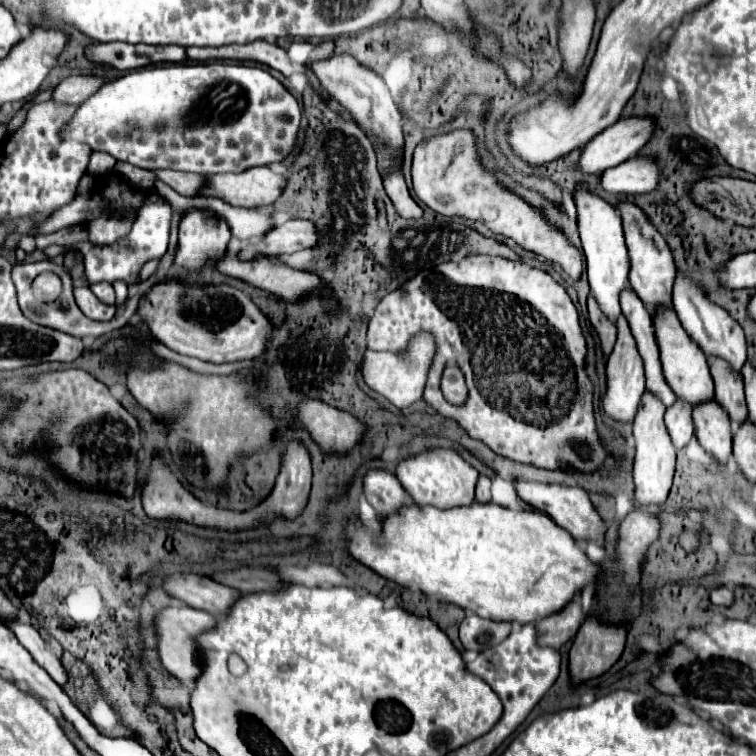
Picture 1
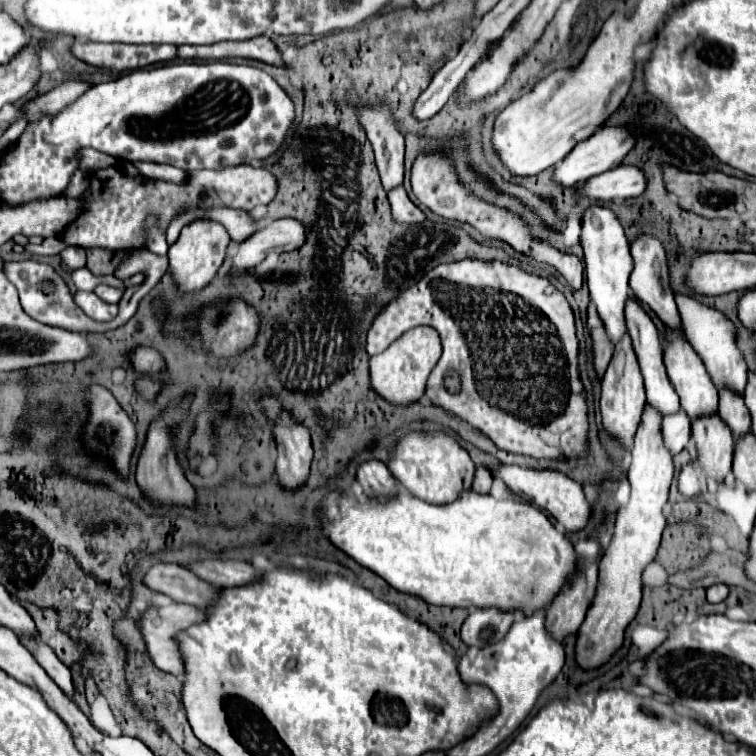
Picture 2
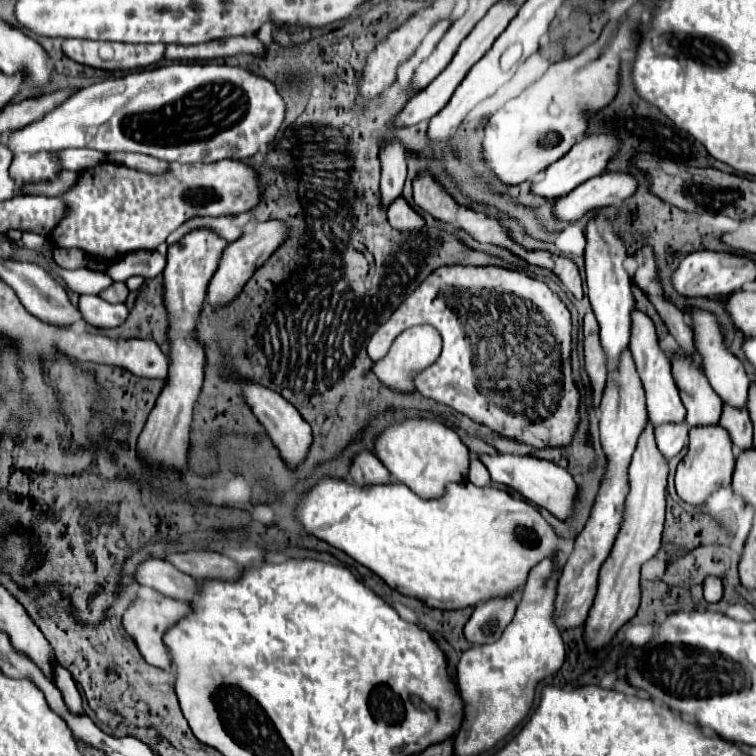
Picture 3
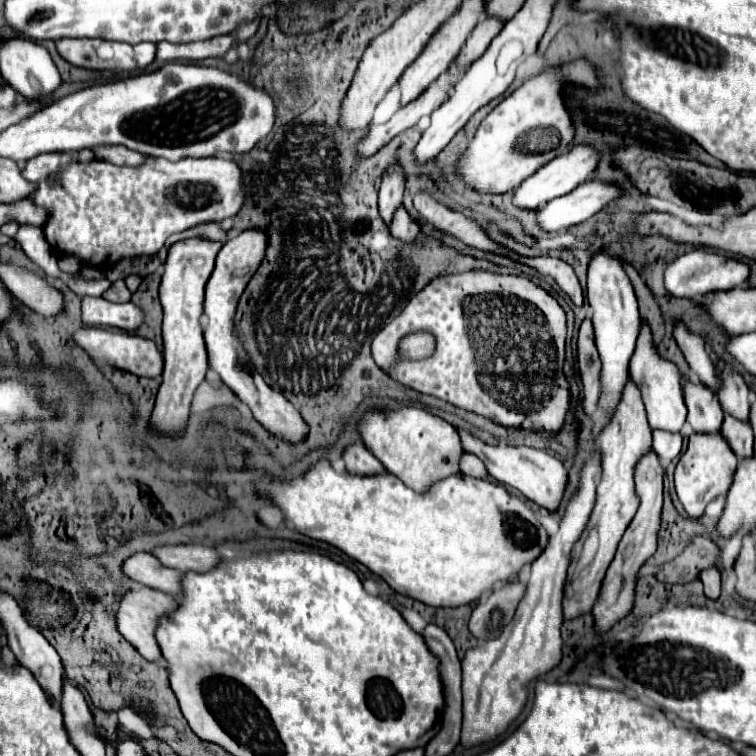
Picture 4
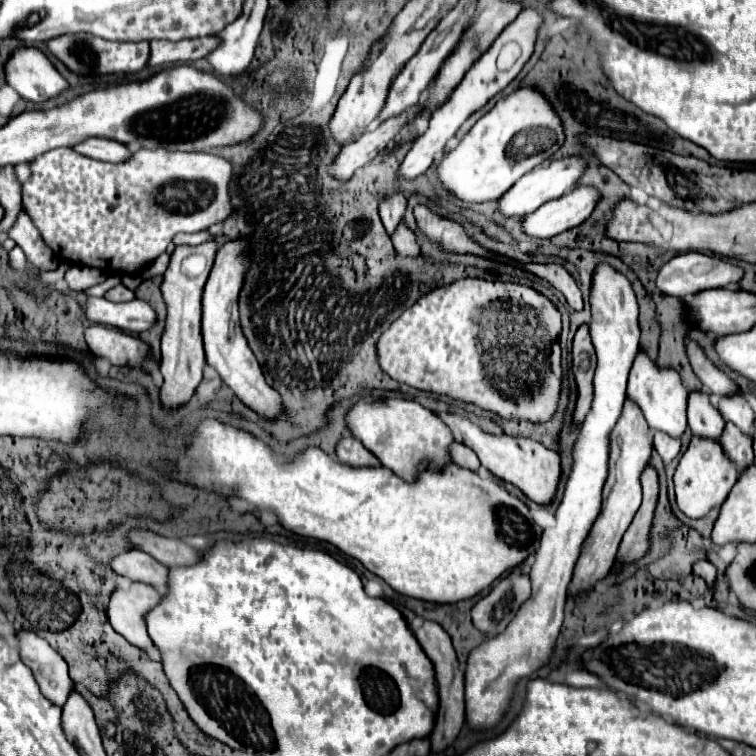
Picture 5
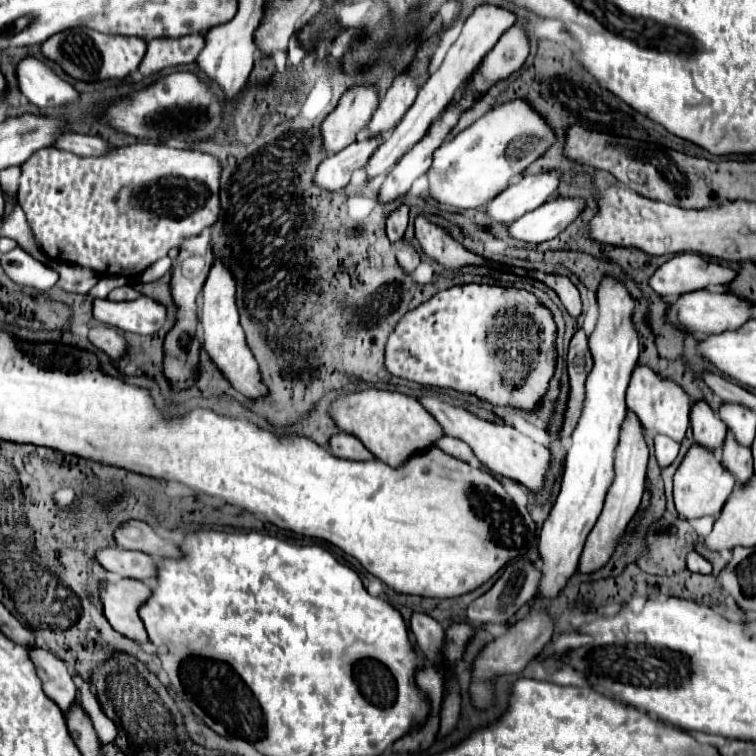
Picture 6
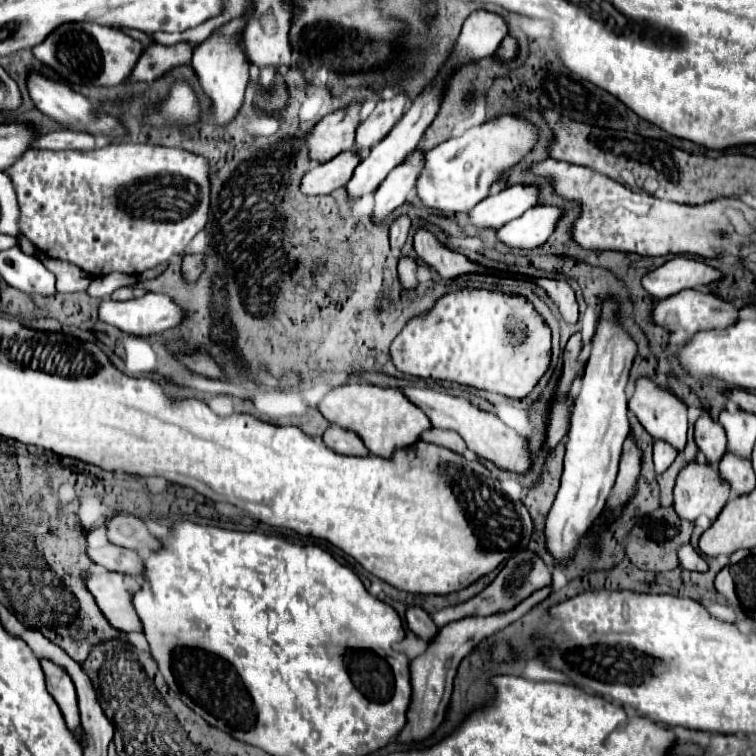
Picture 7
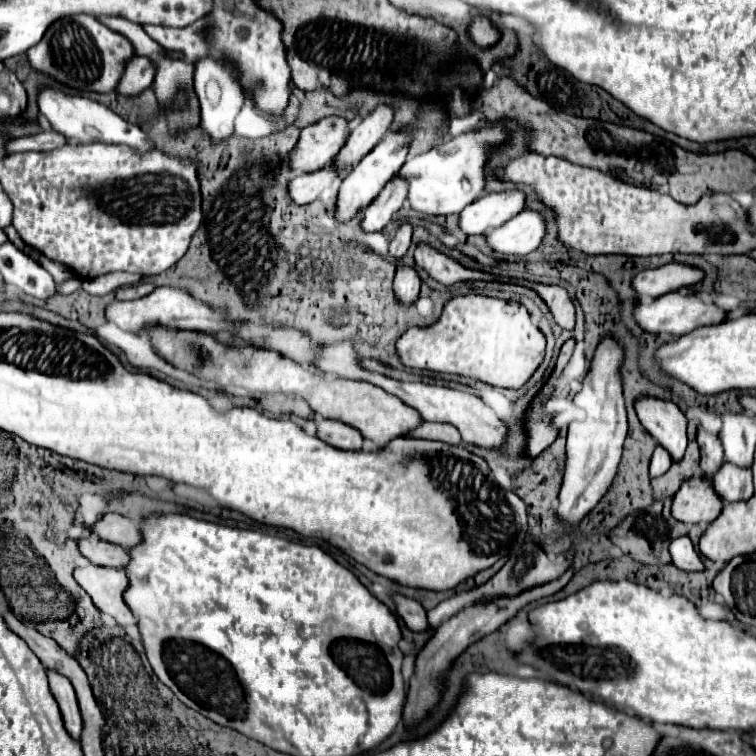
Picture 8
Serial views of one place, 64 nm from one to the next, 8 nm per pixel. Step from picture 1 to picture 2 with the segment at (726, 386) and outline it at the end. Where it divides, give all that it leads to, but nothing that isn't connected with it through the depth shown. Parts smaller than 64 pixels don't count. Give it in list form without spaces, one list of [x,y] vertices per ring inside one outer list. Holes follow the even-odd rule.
[[[720,388],[718,396],[720,396],[718,414],[730,426],[732,434],[740,438],[742,434],[750,432],[750,414],[746,410],[744,398],[740,394],[734,394],[734,390],[730,388]]]

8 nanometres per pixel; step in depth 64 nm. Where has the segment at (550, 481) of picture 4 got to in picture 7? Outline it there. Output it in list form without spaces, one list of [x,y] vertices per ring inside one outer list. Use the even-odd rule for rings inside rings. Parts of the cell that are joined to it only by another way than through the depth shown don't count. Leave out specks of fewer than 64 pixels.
[[[408,386],[408,388],[402,388],[402,392],[410,398],[410,402],[414,402],[418,408],[422,408],[422,412],[434,424],[434,428],[458,432],[462,436],[462,440],[466,442],[466,446],[478,458],[492,462],[500,470],[508,470],[508,472],[516,472],[516,474],[526,474],[532,468],[534,456],[528,448],[528,440],[524,436],[520,436],[516,430],[508,428],[498,416],[494,416],[490,412],[482,412],[480,408],[470,404],[466,398],[454,398],[454,396],[448,396],[448,394],[430,390],[430,388]]]

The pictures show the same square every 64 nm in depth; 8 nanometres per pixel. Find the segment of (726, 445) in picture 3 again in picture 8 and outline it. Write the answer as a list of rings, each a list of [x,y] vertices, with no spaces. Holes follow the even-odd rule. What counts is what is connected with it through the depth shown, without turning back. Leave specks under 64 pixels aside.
[[[692,476],[686,480],[672,500],[672,514],[680,522],[714,522],[724,508],[724,500],[716,494],[712,480],[704,476]]]

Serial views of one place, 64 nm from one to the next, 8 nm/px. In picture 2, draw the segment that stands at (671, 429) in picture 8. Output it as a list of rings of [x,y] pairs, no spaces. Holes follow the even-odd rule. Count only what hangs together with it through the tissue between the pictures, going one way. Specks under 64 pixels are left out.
[[[632,296],[626,300],[624,314],[626,314],[626,328],[628,328],[630,336],[632,336],[632,346],[634,346],[634,352],[638,356],[640,370],[642,370],[642,376],[644,376],[644,386],[646,386],[648,402],[652,406],[656,406],[662,414],[672,414],[674,410],[680,410],[678,394],[672,388],[672,384],[668,380],[668,374],[666,374],[666,368],[664,368],[664,362],[662,362],[662,346],[660,346],[660,338],[658,338],[658,330],[656,330],[654,322],[644,312],[642,304],[638,300],[634,300]]]

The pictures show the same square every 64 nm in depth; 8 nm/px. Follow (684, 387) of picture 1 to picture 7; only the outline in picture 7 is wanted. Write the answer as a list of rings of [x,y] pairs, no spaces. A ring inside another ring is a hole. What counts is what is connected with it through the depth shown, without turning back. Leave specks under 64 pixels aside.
[[[702,410],[700,418],[694,424],[694,438],[706,462],[718,464],[718,458],[722,458],[726,452],[726,432],[716,420],[710,418],[706,410]]]

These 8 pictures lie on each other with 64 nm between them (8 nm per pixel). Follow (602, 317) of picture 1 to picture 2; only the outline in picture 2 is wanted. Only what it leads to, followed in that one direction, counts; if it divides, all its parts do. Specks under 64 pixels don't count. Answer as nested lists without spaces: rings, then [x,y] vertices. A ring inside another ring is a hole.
[[[594,302],[588,304],[588,328],[592,332],[592,348],[594,348],[594,366],[596,366],[596,372],[602,376],[610,358],[612,358],[612,352],[614,352],[614,346],[606,334],[606,328],[602,324],[602,320],[598,318],[598,312],[596,312],[596,306]]]

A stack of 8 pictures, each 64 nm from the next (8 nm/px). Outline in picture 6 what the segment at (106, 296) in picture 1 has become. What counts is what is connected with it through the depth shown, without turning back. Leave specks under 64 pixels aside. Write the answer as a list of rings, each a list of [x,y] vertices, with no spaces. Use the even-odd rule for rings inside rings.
[[[120,286],[120,288],[114,288],[110,294],[108,294],[108,300],[114,300],[114,302],[122,302],[122,300],[136,300],[140,294],[132,288],[132,286]]]

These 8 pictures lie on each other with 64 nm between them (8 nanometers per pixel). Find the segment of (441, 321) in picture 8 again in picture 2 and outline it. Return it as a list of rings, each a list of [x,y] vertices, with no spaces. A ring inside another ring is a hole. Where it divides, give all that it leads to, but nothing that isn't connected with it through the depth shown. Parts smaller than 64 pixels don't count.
[[[466,258],[462,262],[436,266],[380,310],[368,330],[368,354],[372,356],[384,352],[406,330],[416,326],[436,328],[442,340],[442,356],[426,384],[426,396],[434,406],[460,416],[472,428],[490,438],[496,448],[510,454],[546,460],[576,460],[588,454],[588,404],[578,376],[578,336],[574,312],[566,296],[554,288],[548,278],[500,260],[482,262]],[[450,368],[458,370],[462,378],[460,394],[448,394],[444,388],[444,376]]]

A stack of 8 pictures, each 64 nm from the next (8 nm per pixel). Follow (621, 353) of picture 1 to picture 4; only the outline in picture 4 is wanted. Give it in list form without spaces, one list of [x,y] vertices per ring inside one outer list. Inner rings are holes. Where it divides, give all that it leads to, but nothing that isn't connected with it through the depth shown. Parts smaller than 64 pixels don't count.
[[[632,378],[626,380],[620,402],[614,408],[612,418],[604,426],[598,444],[602,450],[602,476],[596,488],[596,504],[586,524],[586,530],[582,532],[582,536],[578,538],[570,554],[570,566],[568,566],[564,598],[562,598],[564,620],[574,620],[592,610],[598,598],[606,568],[610,566],[616,546],[638,508],[638,498],[634,492],[634,466],[638,458],[650,450],[652,430],[646,420],[646,410],[644,410],[640,390],[632,382]]]

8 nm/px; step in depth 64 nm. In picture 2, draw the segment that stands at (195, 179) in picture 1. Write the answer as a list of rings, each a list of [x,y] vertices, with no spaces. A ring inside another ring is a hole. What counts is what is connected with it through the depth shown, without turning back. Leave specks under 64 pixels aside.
[[[138,162],[134,164],[140,174],[144,174],[146,178],[156,178],[156,180],[164,180],[164,182],[174,182],[174,184],[184,184],[186,182],[186,170],[178,170],[174,166],[166,166],[166,164],[152,164],[152,162]]]

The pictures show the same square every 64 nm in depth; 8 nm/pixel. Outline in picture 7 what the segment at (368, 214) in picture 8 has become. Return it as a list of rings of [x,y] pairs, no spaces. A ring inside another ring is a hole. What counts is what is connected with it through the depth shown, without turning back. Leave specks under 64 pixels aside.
[[[416,148],[400,166],[396,166],[382,180],[382,184],[374,192],[374,198],[376,198],[374,220],[376,222],[386,218],[386,214],[390,214],[390,210],[394,210],[396,206],[402,206],[406,202],[408,192],[414,188],[418,174],[422,172],[422,164],[424,164],[424,150]]]

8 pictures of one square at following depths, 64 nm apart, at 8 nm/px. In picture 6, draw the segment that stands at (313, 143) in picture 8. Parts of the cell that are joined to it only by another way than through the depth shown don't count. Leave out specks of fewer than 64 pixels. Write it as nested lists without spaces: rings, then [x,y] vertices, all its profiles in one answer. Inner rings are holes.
[[[358,84],[344,92],[336,110],[322,122],[324,150],[338,152],[358,140],[362,128],[368,126],[380,104],[380,88],[374,84]]]

